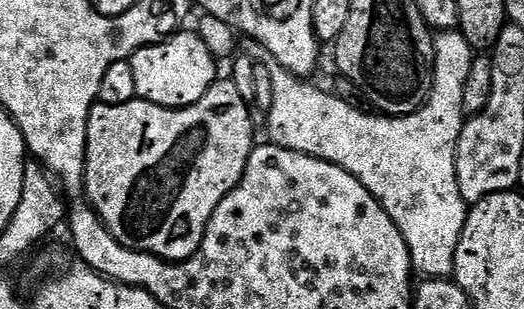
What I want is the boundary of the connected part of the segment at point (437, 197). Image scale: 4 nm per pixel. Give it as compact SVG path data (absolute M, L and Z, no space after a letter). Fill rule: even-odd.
M460 30L436 33L433 49L433 89L424 106L409 116L368 116L352 108L347 101L328 96L323 89L309 84L313 82L308 79L291 74L282 64L270 63L273 102L267 113L268 139L280 148L295 150L347 170L347 174L354 176L377 199L379 206L387 210L391 222L399 226L399 234L403 234L403 242L407 242L414 269L425 278L449 278L453 275L455 250L467 215L467 205L463 194L459 194L457 181L457 143L467 119L463 110L463 90L467 90L467 74L471 74L475 53Z

